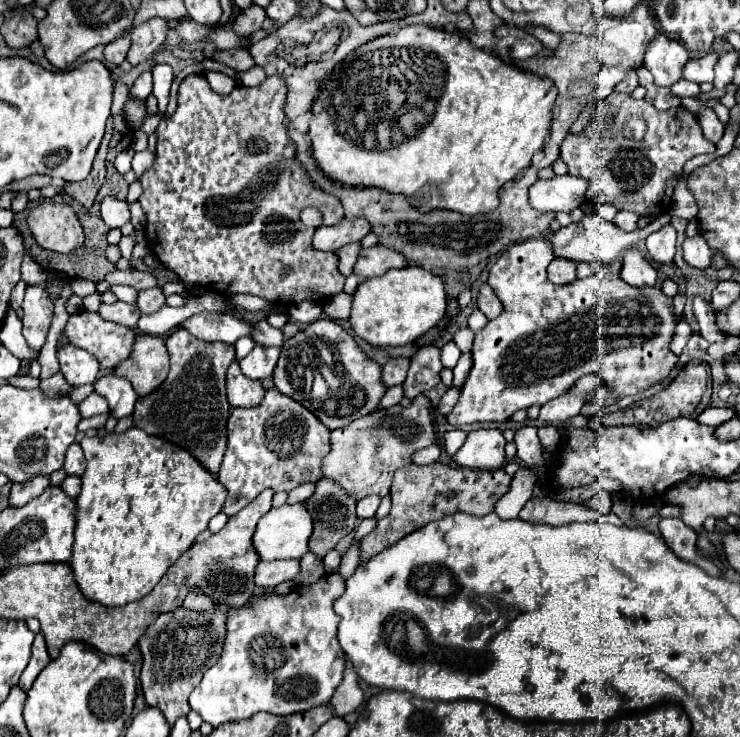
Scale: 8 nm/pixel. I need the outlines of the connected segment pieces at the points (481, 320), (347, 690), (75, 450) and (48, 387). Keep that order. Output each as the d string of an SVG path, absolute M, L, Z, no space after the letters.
M480 310L472 312L472 316L468 318L468 328L470 328L472 332L478 332L478 330L482 330L486 324L488 324L488 318L486 318L486 316L484 316Z
M346 658L346 670L344 678L340 682L340 688L336 688L330 705L334 708L336 716L344 717L354 712L362 704L362 690L358 684L358 674L352 668L352 662Z
M72 444L68 448L68 454L66 454L66 462L64 462L64 470L68 476L82 476L86 468L86 460L84 460L84 454L82 454L82 448L80 444Z
M60 372L48 380L40 380L40 388L46 396L68 396L70 390L68 382L64 380L64 376L60 376Z

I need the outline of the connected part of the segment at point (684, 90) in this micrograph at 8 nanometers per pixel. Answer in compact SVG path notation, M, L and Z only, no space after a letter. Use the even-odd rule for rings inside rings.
M680 80L676 84L672 84L672 94L680 96L680 98L694 98L700 102L700 86L696 82L688 82L688 80Z

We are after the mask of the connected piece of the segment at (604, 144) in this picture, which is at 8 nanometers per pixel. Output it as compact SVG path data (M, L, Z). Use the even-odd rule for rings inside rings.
M612 92L610 100L618 100L618 114L612 128L604 132L600 122L592 122L580 134L566 136L560 146L560 158L568 166L570 176L580 176L590 182L586 198L592 208L598 208L600 204L614 204L618 210L628 210L638 216L660 216L670 210L672 190L682 176L684 164L698 154L714 152L714 144L704 138L698 118L682 106L662 112L646 100L634 100L630 94L622 92Z

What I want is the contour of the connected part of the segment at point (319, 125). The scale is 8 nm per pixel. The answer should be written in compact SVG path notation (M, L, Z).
M426 24L420 26L406 26L398 34L386 34L380 36L358 50L354 50L338 70L332 72L322 84L320 92L312 102L312 120L308 128L310 146L312 146L312 158L316 160L318 168L332 180L342 186L364 186L364 188L380 188L390 194L402 194L410 200L414 208L420 212L432 212L432 210L452 210L460 214L480 214L480 212L492 212L498 208L498 190L516 178L518 172L526 170L530 166L530 160L536 150L540 150L548 138L550 132L550 112L556 98L556 86L550 80L536 80L534 74L522 72L512 64L502 62L492 52L486 52L482 48L472 46L468 38L458 38L456 32L436 30Z

